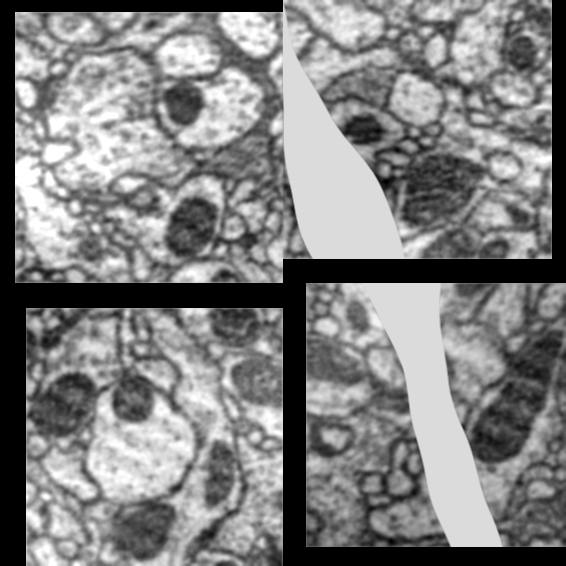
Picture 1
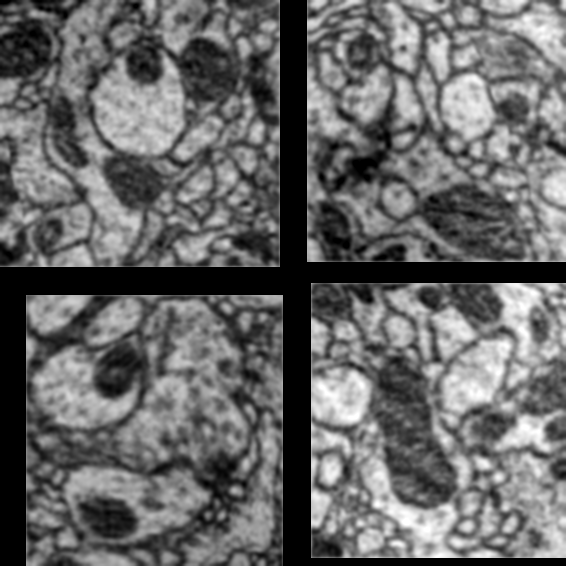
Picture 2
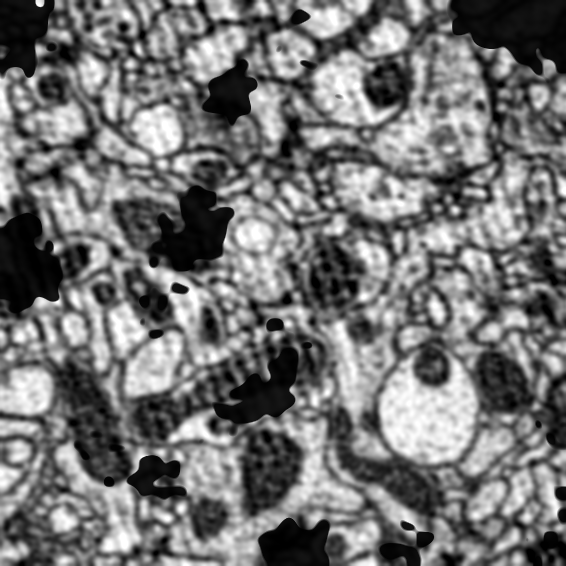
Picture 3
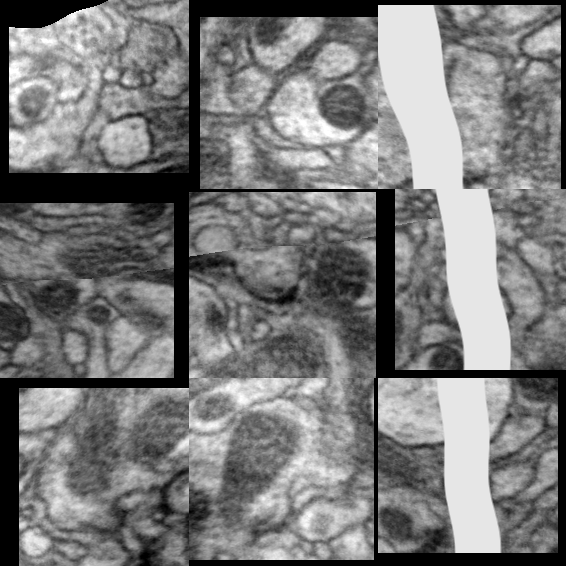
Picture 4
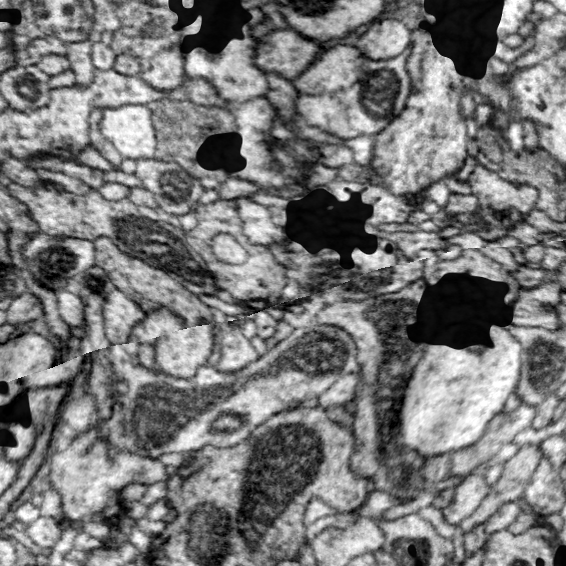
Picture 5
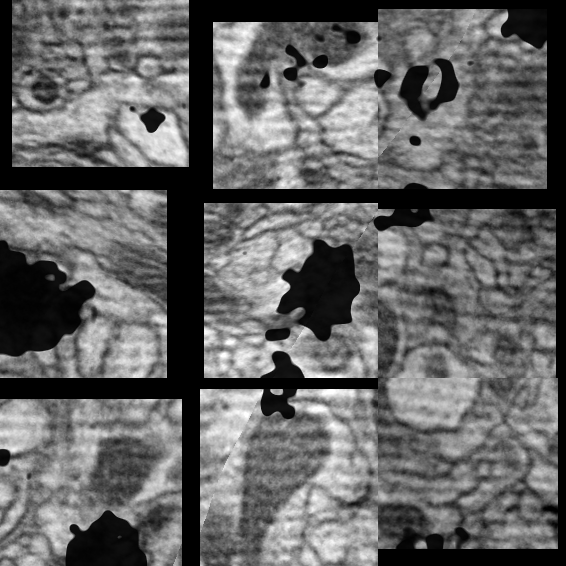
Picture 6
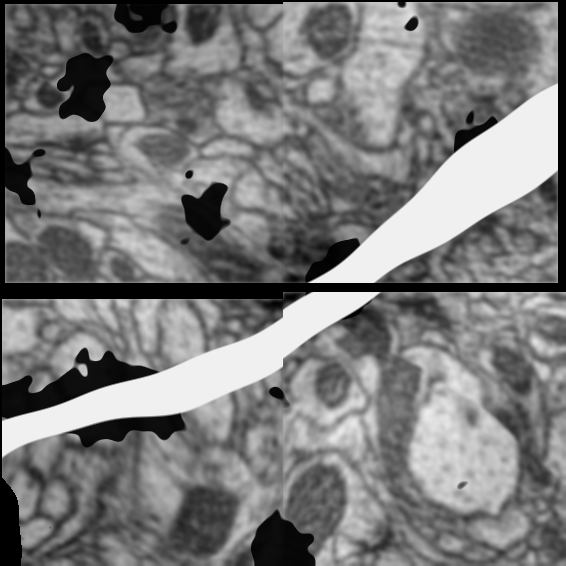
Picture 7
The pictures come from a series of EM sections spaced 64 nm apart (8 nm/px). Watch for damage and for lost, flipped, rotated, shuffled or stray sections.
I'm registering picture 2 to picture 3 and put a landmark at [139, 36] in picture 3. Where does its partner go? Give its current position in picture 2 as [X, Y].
[447, 1]

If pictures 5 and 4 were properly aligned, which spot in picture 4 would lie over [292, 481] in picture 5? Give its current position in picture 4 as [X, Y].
[276, 458]

